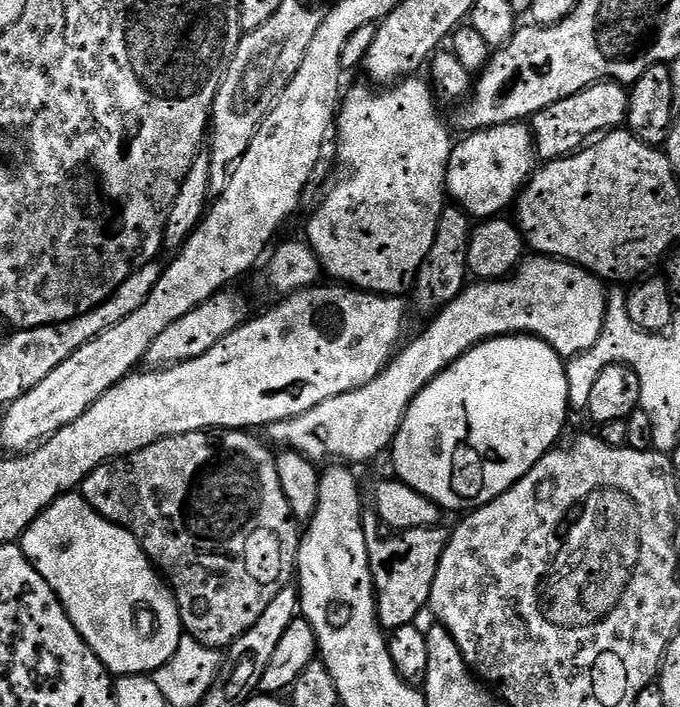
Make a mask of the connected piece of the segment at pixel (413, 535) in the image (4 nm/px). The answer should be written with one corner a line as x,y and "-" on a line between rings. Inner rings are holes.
375,510
365,511
362,519
366,534
366,550
370,554
372,581
376,583
376,617
380,620
381,628
391,630
407,624
415,624
416,617
428,608
430,590
434,590
434,574
438,574
438,562
442,562
442,554
448,545
449,529
447,527
444,529
444,526
419,528
399,534
388,534
388,537
384,537
380,516

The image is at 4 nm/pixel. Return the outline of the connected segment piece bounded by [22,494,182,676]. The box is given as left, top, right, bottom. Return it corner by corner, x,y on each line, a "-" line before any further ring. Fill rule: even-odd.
65,494
59,500
54,501
49,508
45,508
36,521
24,531
22,547
26,558
38,570
38,574
42,574
42,578
46,578
46,582
52,587
54,594
62,602
62,606
70,618
70,622
74,622
74,626
78,630
80,637
90,645
92,653
99,658
109,673
116,676
151,674
159,670
166,662
170,662
170,654
174,654
174,650
178,650
178,642
182,635
180,607
176,604
176,598
172,595
171,587
161,579
152,561
145,554
144,547
125,528
120,528
117,524
112,524
106,517
98,515
84,501
83,496
79,494

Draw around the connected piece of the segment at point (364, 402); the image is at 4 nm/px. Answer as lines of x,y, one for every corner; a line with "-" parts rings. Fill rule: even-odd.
529,255
515,271
503,279
481,280
465,286
458,298
454,298
454,302
443,305
429,319
433,320
429,322
428,329
412,341
409,339
388,361
387,368
369,384
330,398
292,420
267,425
267,439
273,445
289,446
313,462
334,462
337,461
334,460
336,458
344,458
346,460
343,461
352,466
364,464
367,460
374,459
379,452
387,453
391,449
410,402
414,402
416,395
426,385
434,382
434,378
438,378
442,370
462,358
462,354
469,352
475,344
492,340
495,336
537,336
539,340
550,345
561,358
571,358
590,350
602,332
608,293
605,281
593,272
587,272
582,266
572,264
569,260
557,260
554,256

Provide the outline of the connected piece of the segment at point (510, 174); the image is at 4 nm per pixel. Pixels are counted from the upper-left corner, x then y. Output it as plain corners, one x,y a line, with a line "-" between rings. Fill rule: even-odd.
527,123
503,124
470,132
452,149
448,163
446,192
457,205
477,221
501,215
503,208
511,209
538,164
532,129

